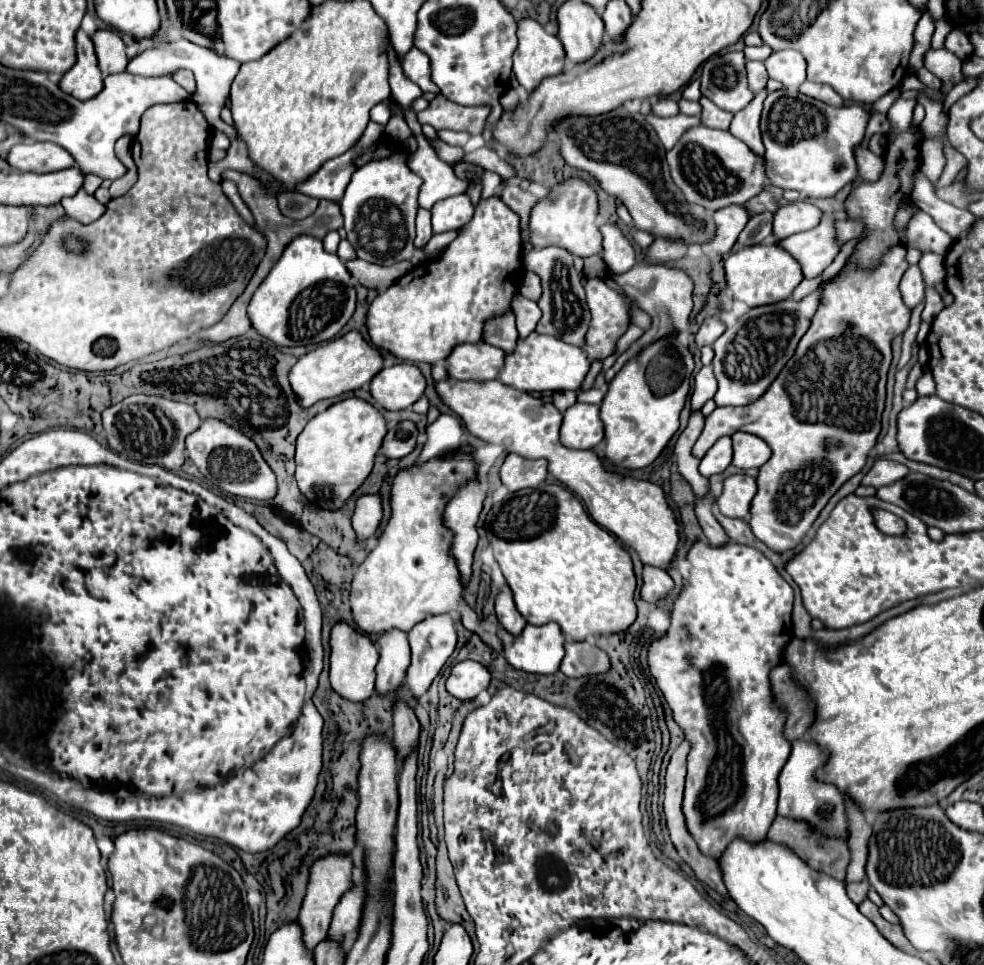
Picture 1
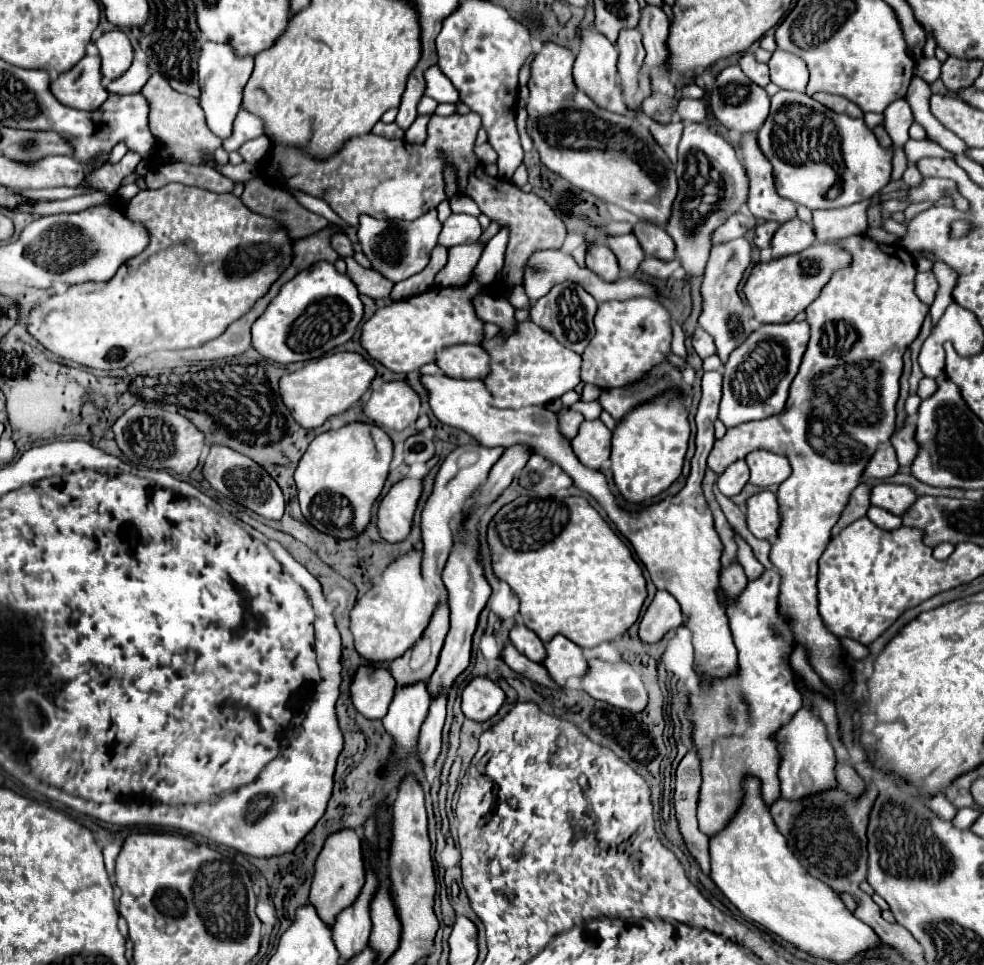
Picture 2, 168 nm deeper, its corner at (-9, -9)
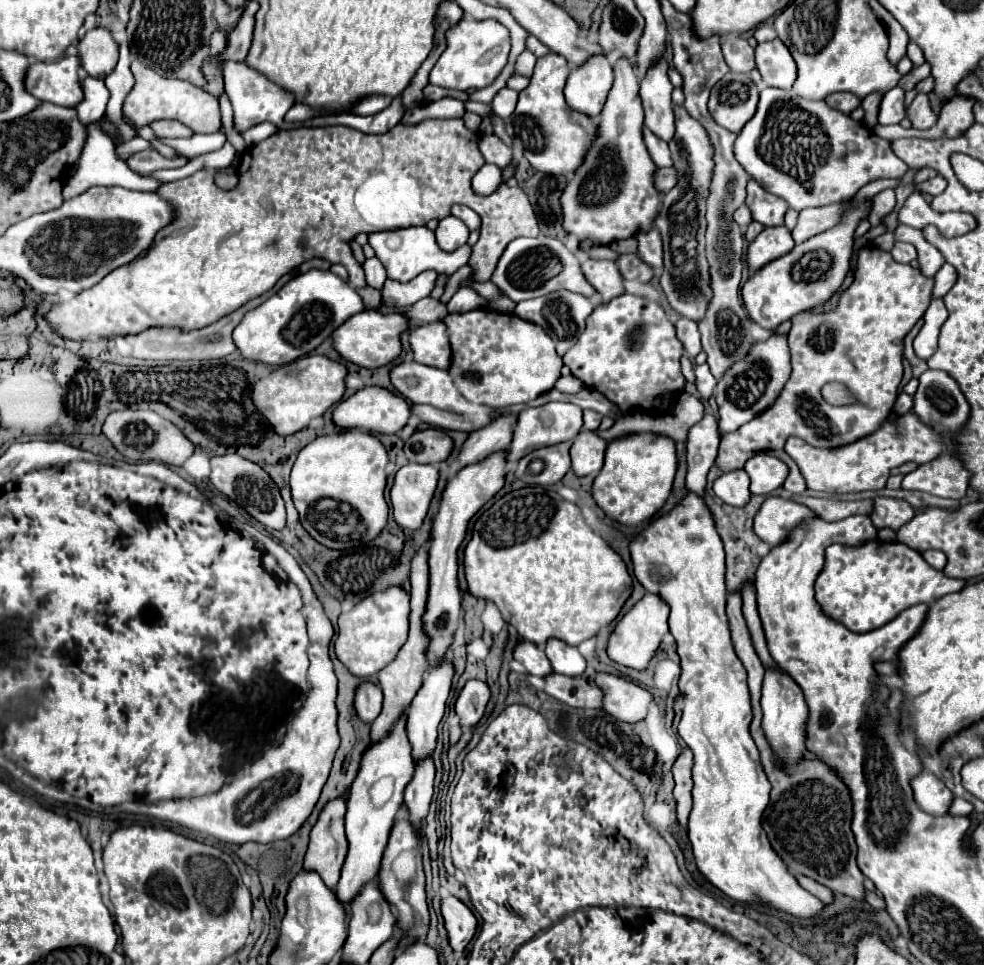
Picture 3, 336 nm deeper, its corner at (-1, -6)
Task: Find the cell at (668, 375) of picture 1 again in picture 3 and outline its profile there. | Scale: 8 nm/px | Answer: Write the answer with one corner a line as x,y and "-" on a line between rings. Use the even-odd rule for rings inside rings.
637,432
607,444
605,464
593,480
593,498
601,510
619,524
643,526
667,500
677,470
673,438
653,432

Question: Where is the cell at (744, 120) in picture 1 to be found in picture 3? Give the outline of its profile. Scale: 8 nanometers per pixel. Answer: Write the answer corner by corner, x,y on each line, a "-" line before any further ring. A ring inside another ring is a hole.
753,178
747,184
745,204
751,210
753,220
761,222
763,226
781,226
783,224
787,202
775,194
765,192
765,188
759,186
759,182
755,182

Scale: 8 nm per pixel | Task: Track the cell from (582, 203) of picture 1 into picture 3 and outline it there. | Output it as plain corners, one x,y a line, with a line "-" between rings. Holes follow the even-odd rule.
587,258
583,260
581,270
589,284
603,296
601,302
609,302
611,298
623,294
623,276
613,260

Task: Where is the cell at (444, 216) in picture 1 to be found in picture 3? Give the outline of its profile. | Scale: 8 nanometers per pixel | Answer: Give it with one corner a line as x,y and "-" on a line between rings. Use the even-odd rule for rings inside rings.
447,216
443,220
439,220
439,226
435,230
435,236
437,236
437,244
451,252
459,246
463,246
469,238
469,228
465,226
463,220
455,218
455,216

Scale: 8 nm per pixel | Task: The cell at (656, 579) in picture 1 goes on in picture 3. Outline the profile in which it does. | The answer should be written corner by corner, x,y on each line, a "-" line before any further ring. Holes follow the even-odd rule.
645,594
615,626
611,638
609,638
609,646
607,646
607,654
611,660
615,660
617,664
635,668
635,670
643,670
649,660
653,658
657,646
661,644
663,636
669,632
667,626
667,618
669,618
669,606
667,602
663,602
663,598
655,596
655,594

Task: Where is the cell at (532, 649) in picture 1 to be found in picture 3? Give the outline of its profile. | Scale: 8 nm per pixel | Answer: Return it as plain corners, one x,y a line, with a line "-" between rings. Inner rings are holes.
551,638
545,646
545,654
553,666
553,672
565,676
581,676
585,670
585,658
575,646
569,646
563,640

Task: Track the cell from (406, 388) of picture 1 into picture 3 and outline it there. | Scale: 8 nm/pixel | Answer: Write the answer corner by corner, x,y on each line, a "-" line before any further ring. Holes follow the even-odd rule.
369,386
369,388
363,388
359,392
355,392
347,400
339,402
335,412
333,412
333,422
341,428
361,428
361,430
367,430
367,432
395,434
407,424
409,416
411,416
411,408
409,408
409,404
403,396
393,394
387,388

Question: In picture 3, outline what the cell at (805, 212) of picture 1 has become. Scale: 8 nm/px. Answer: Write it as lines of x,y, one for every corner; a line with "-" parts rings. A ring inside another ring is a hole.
783,226
775,228
765,228
751,244
747,250
747,264
749,270
759,270
767,262
785,256
791,248
795,246
795,240
791,236
791,230

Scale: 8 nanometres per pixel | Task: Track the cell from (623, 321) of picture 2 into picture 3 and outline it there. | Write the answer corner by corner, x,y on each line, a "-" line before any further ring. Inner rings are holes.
621,294
607,304
599,304
587,318
587,330
579,336
579,342
563,356
565,366
571,368
587,388
601,392
621,410
649,410
663,394
679,394
685,378
681,374
681,348
683,344
675,336
675,326
667,320
661,306
633,294

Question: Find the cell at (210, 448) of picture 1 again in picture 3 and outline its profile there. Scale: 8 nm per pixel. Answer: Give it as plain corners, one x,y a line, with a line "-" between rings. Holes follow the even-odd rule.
237,454
213,456
209,480
221,494
235,500
241,508
245,508
263,526
273,528
273,530
281,530
285,526
285,504
283,504
283,498
279,494
279,488
269,478
269,474
265,470
261,470
257,464
253,464
245,458
239,458

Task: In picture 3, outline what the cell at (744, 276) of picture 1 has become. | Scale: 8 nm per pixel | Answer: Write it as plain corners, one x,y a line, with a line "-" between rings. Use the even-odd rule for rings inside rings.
865,202
859,212
851,212
849,218
843,220
843,226
835,226
835,230
827,230
803,244
797,244
789,254
765,264
755,274
751,274
741,288
749,318
767,330
775,330
781,322
791,320
797,312
829,300
843,284
853,254
855,228
859,220
869,214
869,210
871,202

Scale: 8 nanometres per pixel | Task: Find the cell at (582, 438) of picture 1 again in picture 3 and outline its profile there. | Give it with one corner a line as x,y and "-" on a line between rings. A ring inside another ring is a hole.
581,430
571,446
571,462
577,476
595,474
603,466
607,442
595,430

